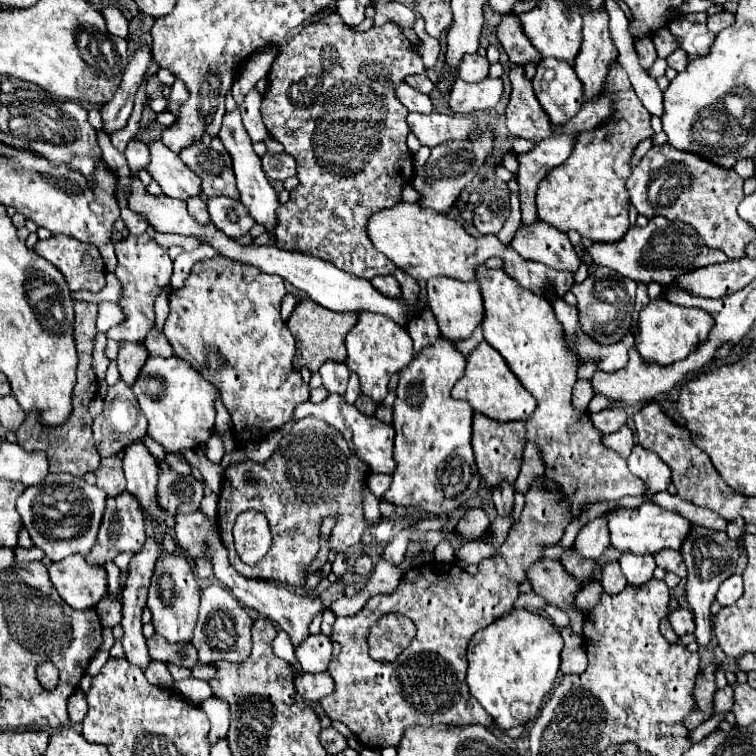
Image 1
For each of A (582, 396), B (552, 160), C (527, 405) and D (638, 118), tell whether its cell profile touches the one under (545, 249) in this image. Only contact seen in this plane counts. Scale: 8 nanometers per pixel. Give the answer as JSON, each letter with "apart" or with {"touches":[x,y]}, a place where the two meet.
{"A":"apart","B":{"touches":[529,225]},"C":"apart","D":{"touches":[551,226]}}

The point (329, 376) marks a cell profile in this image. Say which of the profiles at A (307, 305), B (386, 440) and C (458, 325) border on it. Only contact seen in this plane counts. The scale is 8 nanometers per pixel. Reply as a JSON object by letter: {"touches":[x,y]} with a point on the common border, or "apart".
{"A":{"touches":[330,360]},"B":{"touches":[336,393]},"C":"apart"}

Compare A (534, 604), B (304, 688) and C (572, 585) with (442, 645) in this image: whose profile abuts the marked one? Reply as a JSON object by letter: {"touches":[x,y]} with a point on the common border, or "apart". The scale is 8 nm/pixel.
{"A":{"touches":[515,601]},"B":{"touches":[334,686]},"C":{"touches":[531,565]}}

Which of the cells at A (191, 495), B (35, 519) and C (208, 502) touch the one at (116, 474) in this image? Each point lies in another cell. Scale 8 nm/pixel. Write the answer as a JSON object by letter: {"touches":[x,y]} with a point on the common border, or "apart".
{"A":"apart","B":{"touches":[101,489]},"C":"apart"}

